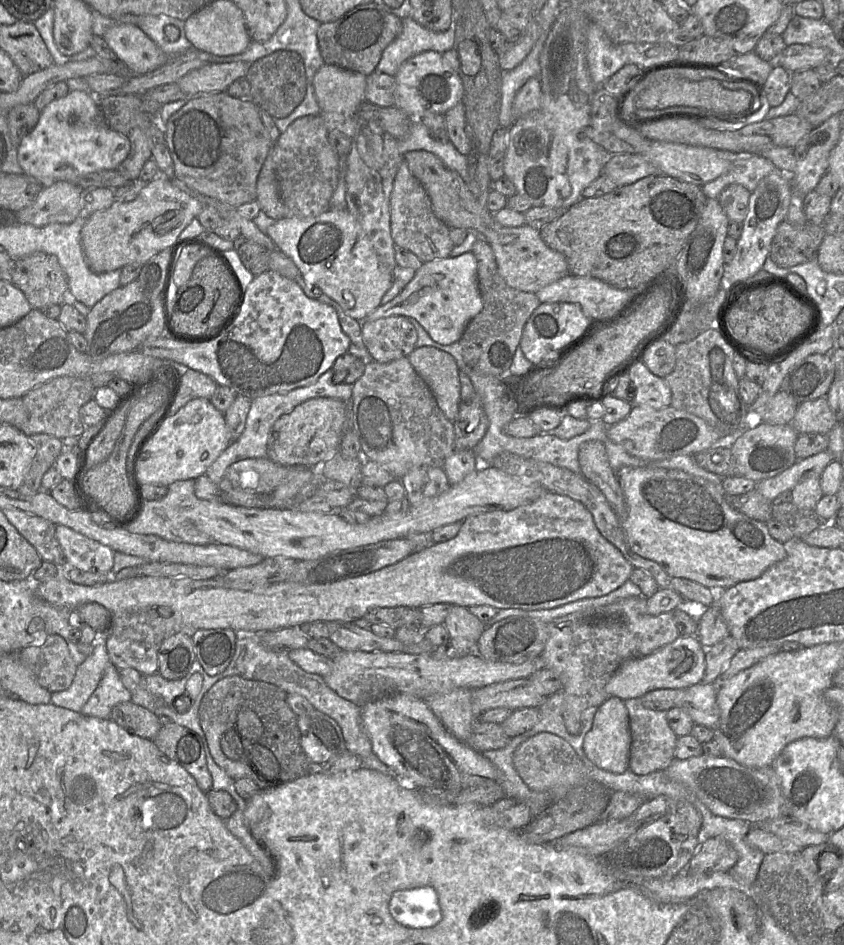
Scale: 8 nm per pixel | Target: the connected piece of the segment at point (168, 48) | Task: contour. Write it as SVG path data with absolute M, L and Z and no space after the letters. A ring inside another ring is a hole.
M166 15L137 16L137 26L167 55L176 56L194 48L185 35L185 21Z

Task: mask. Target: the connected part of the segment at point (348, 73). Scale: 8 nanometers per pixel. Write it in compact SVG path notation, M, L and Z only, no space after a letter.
M323 64L313 78L320 112L355 117L365 100L366 75L335 65Z

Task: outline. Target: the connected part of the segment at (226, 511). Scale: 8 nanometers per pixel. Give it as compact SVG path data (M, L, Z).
M481 464L480 468L466 476L461 482L452 484L447 491L439 496L423 500L417 506L411 506L403 513L388 514L385 507L388 500L369 501L356 497L347 507L361 511L371 518L361 524L352 524L344 520L338 510L328 514L317 512L301 512L297 509L258 509L234 506L229 503L220 503L196 499L186 508L186 517L202 533L206 534L211 542L238 547L249 552L259 554L264 559L277 556L292 558L296 561L314 560L329 553L345 550L357 546L365 546L383 540L407 537L410 533L431 534L434 530L457 521L463 521L468 516L494 510L513 510L526 505L543 495L547 491L540 484L525 476L514 476L496 469L490 465Z

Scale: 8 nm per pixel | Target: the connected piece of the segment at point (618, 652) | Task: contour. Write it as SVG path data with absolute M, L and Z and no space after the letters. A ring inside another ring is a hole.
M644 596L629 597L559 617L548 622L547 628L548 641L541 657L544 668L560 677L564 697L563 720L572 735L580 732L581 713L589 707L599 707L608 698L605 686L625 660L648 656L680 636L674 611L650 615Z

